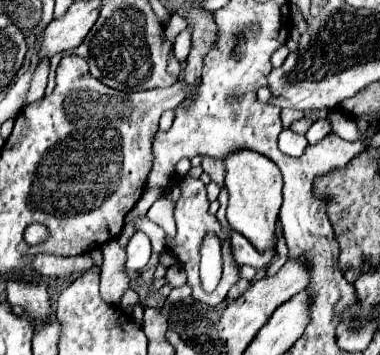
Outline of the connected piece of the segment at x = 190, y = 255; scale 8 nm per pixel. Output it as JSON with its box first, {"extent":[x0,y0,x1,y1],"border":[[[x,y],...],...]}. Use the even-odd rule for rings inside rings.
{"extent":[170,179,240,305],"border":[[[184,179],[180,181],[180,189],[182,189],[182,195],[176,203],[176,237],[172,239],[170,243],[170,251],[176,255],[179,263],[182,263],[182,267],[188,275],[188,285],[192,287],[192,297],[200,303],[206,303],[206,305],[218,305],[226,299],[226,293],[228,289],[240,279],[238,275],[238,269],[234,267],[231,257],[231,245],[230,245],[230,236],[232,230],[229,228],[226,231],[223,231],[221,225],[218,225],[216,217],[208,213],[208,197],[206,197],[206,187],[202,181],[198,179]],[[208,233],[217,234],[223,244],[222,244],[222,259],[223,259],[223,273],[222,273],[222,283],[218,283],[218,287],[212,291],[212,293],[204,293],[202,287],[200,287],[200,279],[198,279],[198,267],[200,265],[200,247],[202,247],[202,241]]]}

